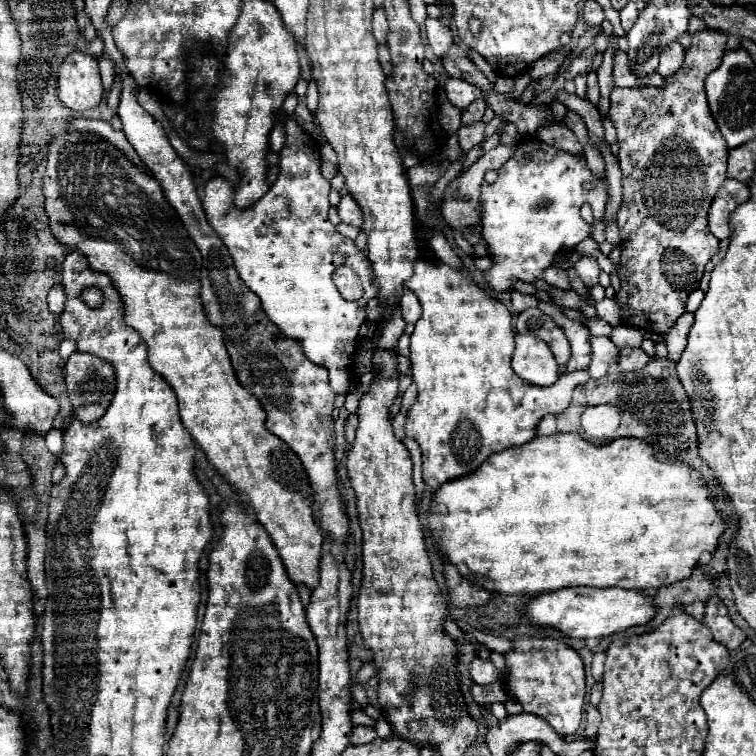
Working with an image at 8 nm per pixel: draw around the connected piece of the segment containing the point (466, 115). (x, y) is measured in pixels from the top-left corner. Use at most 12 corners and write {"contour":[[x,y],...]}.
{"contour":[[472,102],[462,112],[462,124],[480,122],[486,102]]}

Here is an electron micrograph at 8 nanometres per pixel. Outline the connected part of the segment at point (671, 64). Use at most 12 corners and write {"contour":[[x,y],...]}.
{"contour":[[672,42],[660,54],[658,74],[668,78],[680,70],[684,48]]}

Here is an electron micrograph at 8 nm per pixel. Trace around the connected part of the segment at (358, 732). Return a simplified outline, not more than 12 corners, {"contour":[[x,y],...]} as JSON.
{"contour":[[356,726],[352,744],[366,744],[378,738],[372,728]]}

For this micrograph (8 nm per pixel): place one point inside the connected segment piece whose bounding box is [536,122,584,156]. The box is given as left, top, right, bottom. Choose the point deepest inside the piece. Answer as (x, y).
(557, 135)

